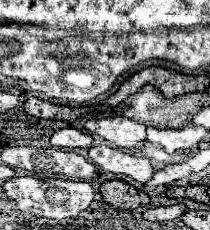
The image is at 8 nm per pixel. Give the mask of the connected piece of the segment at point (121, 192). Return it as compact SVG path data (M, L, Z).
M105 181L99 187L103 199L115 209L137 209L149 205L149 195L125 181Z

